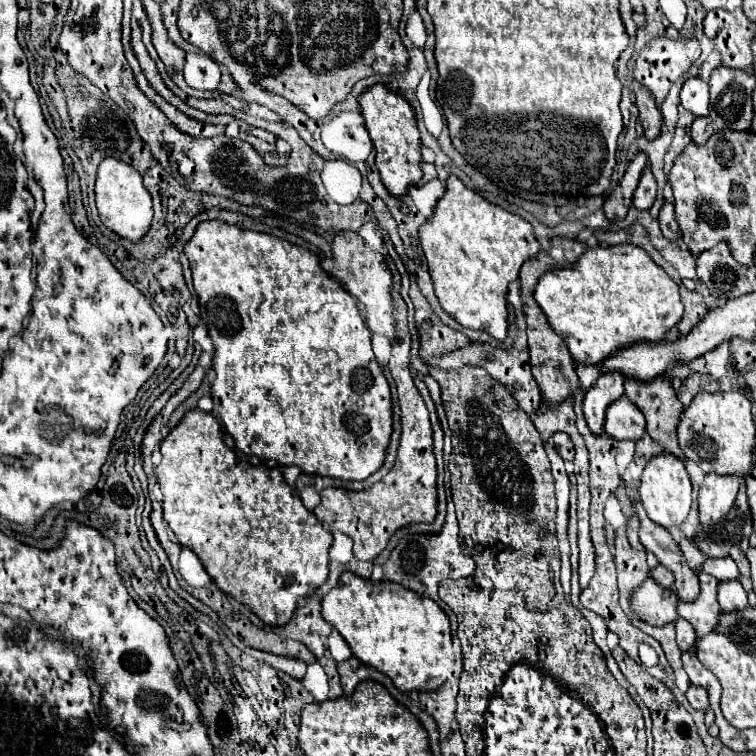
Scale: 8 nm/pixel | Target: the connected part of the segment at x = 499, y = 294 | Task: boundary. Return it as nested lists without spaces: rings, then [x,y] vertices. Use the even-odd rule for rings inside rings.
[[[450,176],[446,182],[446,194],[436,204],[434,216],[420,228],[420,244],[424,250],[426,262],[428,262],[428,270],[430,270],[440,306],[452,318],[456,318],[462,326],[488,332],[492,338],[500,342],[506,340],[508,336],[508,300],[506,300],[508,284],[518,280],[518,272],[522,264],[534,258],[540,250],[540,244],[534,236],[530,222],[526,222],[524,218],[516,214],[502,210],[500,206],[486,202],[482,196],[466,188],[456,176]]]

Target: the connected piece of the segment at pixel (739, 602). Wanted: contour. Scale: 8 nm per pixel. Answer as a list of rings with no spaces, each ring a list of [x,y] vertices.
[[[722,580],[720,582],[720,592],[718,592],[718,602],[722,612],[740,612],[748,606],[746,600],[746,590],[738,580]]]

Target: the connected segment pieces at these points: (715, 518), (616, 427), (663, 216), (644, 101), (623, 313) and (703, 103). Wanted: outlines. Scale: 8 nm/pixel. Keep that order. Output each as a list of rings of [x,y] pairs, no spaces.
[[[706,474],[706,482],[698,492],[700,526],[704,530],[718,524],[730,512],[738,494],[738,486],[740,486],[738,476]]]
[[[622,396],[606,410],[604,432],[614,440],[638,442],[646,432],[644,416],[636,406],[632,406],[632,402],[628,402],[628,398]]]
[[[664,202],[662,210],[660,210],[660,216],[658,216],[658,222],[660,222],[662,234],[670,242],[676,242],[680,234],[678,234],[678,226],[676,226],[676,218],[674,218],[674,206],[670,202]]]
[[[630,80],[630,86],[632,86],[632,92],[634,92],[634,104],[640,112],[640,122],[642,122],[642,128],[644,128],[644,136],[648,140],[656,140],[662,132],[662,114],[652,98],[652,94],[648,94],[648,90],[642,90],[642,86],[634,80]]]
[[[618,244],[608,248],[596,246],[592,250],[586,250],[572,268],[552,270],[544,274],[536,286],[534,298],[544,310],[554,332],[566,340],[572,358],[582,364],[600,364],[618,348],[624,348],[638,340],[662,340],[682,320],[684,312],[678,284],[646,254],[644,248],[634,244]]]
[[[688,78],[686,84],[680,90],[680,102],[684,106],[684,110],[692,112],[694,116],[702,118],[708,116],[710,108],[708,108],[708,84],[700,78]]]

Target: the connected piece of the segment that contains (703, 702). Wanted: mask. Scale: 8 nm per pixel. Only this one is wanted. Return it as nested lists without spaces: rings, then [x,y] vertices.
[[[690,686],[688,692],[686,692],[686,698],[690,700],[692,708],[696,710],[708,710],[708,692],[704,688],[698,688],[698,686]]]

